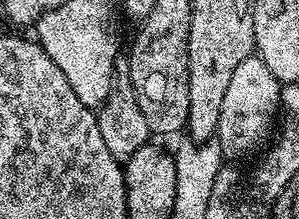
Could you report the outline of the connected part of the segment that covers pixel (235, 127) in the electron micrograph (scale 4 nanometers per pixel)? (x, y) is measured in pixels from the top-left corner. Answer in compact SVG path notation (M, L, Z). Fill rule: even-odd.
M258 55L247 56L241 65L233 70L232 81L225 90L224 101L221 104L221 115L218 118L218 130L215 135L224 159L251 154L264 142L273 114L276 115L279 110L280 91L281 82Z

